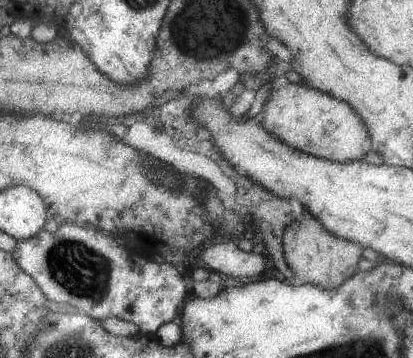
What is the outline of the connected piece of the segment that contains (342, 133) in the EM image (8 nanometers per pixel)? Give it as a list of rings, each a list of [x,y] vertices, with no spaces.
[[[283,80],[281,85],[270,94],[270,98],[268,98],[266,106],[264,106],[264,112],[260,116],[266,130],[270,130],[278,138],[282,138],[282,142],[320,158],[344,164],[362,161],[368,152],[364,150],[364,142],[366,142],[367,138],[370,139],[369,127],[366,126],[365,119],[361,118],[357,110],[350,103],[344,102],[342,98],[316,87],[311,87],[305,82],[296,84]]]

